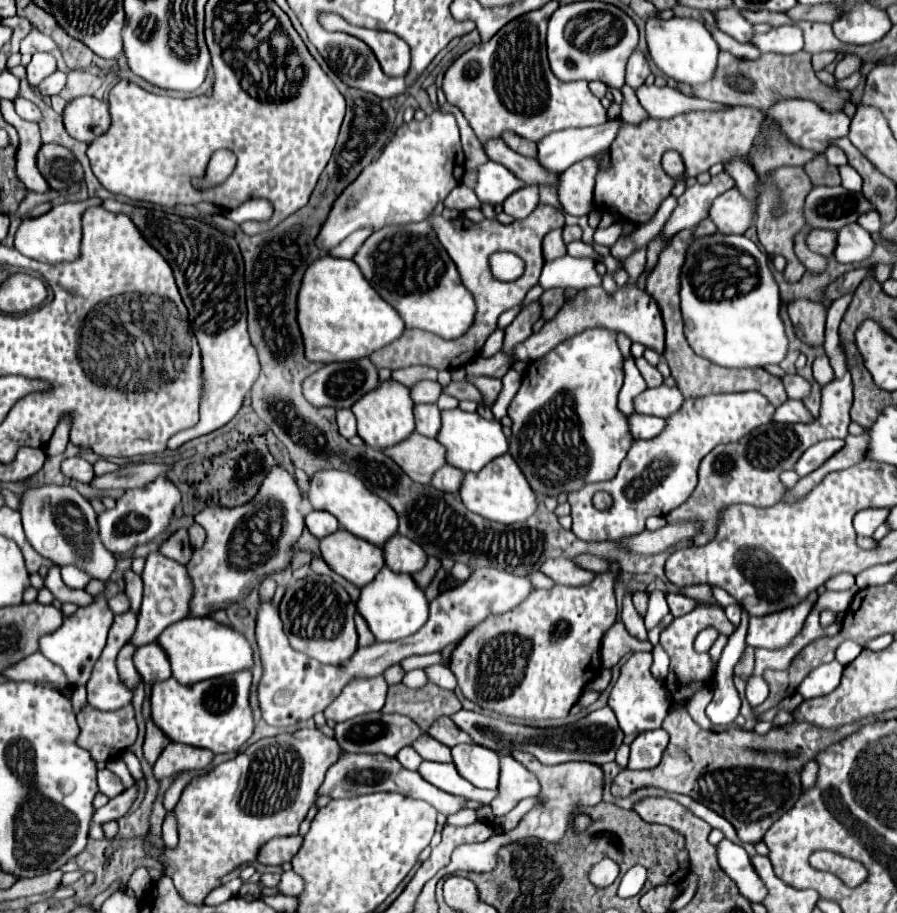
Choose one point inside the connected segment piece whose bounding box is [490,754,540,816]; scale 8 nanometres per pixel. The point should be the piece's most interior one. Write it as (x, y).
(516, 783)

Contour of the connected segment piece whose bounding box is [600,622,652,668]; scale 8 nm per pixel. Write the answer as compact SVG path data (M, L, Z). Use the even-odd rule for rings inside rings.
M616 622L602 638L602 648L600 648L600 658L602 658L602 668L612 668L618 664L618 660L636 650L652 650L650 642L638 642L632 638L622 622Z

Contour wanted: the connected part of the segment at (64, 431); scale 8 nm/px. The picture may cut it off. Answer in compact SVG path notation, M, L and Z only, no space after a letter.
M58 424L48 446L46 446L46 454L48 456L62 454L66 450L66 444L68 444L68 434L70 434L70 424Z

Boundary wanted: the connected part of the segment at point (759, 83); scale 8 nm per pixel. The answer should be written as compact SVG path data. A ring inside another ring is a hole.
M720 52L718 56L718 68L716 68L716 80L710 80L708 84L696 84L692 86L692 96L704 98L710 102L720 102L728 106L754 106L758 110L766 110L776 100L790 100L790 98L802 98L812 100L820 104L826 112L838 112L844 108L846 102L850 102L848 90L836 90L830 86L824 86L810 64L810 54L798 52L792 56L780 56L780 54L762 54L756 60L746 58L734 58L728 52Z

